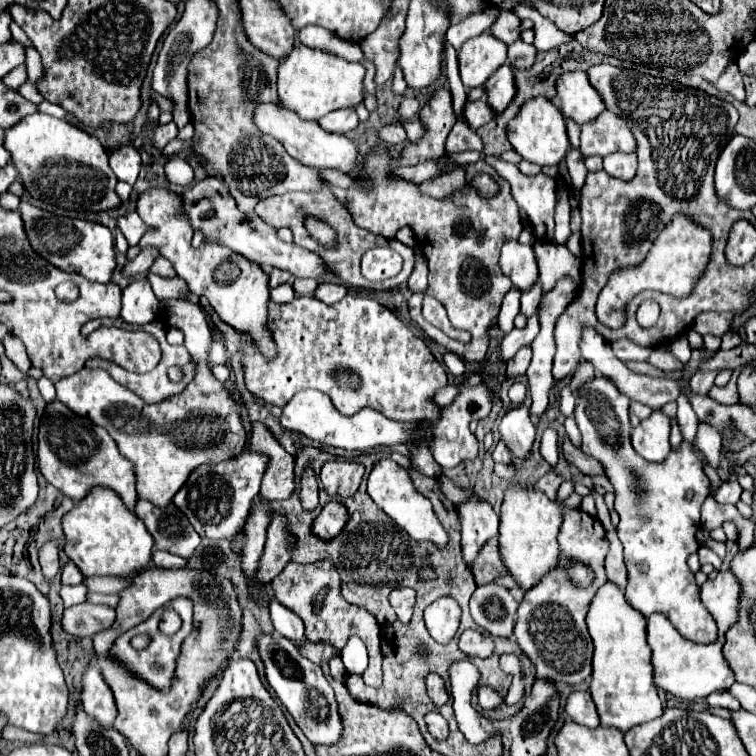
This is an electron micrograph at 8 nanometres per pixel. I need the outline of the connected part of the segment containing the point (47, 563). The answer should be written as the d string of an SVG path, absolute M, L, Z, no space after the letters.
M49 540L41 552L39 552L39 564L43 568L43 576L47 582L51 582L55 578L55 574L59 572L59 556L57 556L57 540Z

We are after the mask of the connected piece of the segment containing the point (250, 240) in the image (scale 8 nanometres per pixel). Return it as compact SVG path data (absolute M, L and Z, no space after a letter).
M209 176L201 182L195 182L189 190L183 192L185 212L189 214L193 228L201 228L207 240L217 240L223 246L229 246L231 250L243 254L247 260L259 264L261 268L279 268L287 270L293 278L319 278L329 272L327 264L319 254L305 250L297 244L281 242L275 236L275 228L265 224L257 214L243 214L237 210L235 200L231 198L227 184L215 176Z

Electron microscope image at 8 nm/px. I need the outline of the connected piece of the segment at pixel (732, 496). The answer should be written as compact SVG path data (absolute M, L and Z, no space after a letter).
M731 480L731 482L723 482L719 492L715 494L715 500L719 504L737 504L739 502L739 496L741 496L741 486L737 480Z

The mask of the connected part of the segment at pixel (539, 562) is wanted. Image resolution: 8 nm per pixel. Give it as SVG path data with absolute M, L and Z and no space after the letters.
M521 486L507 488L499 518L499 554L507 572L513 576L521 592L527 592L531 590L531 586L537 586L543 574L549 574L559 566L561 550L557 544L557 532L562 522L562 510L565 507L578 509L581 502L582 496L572 493L562 503L561 509L559 504L551 502L545 494L533 492L531 488L529 490Z

